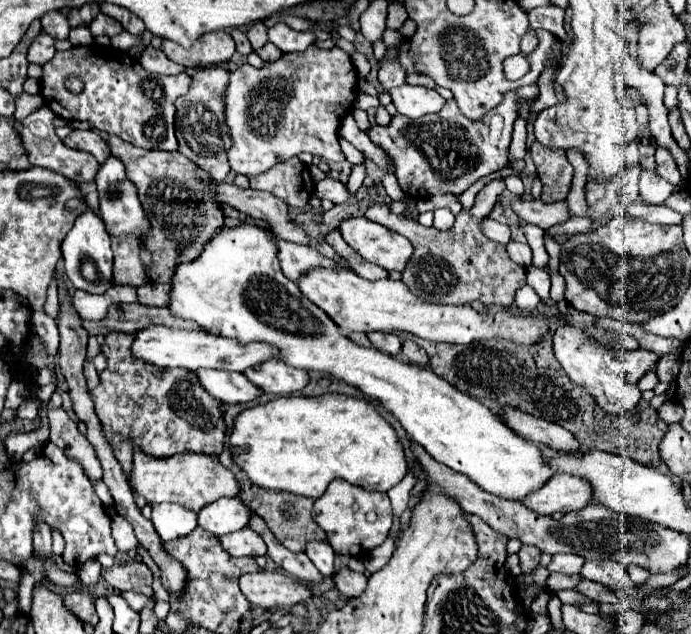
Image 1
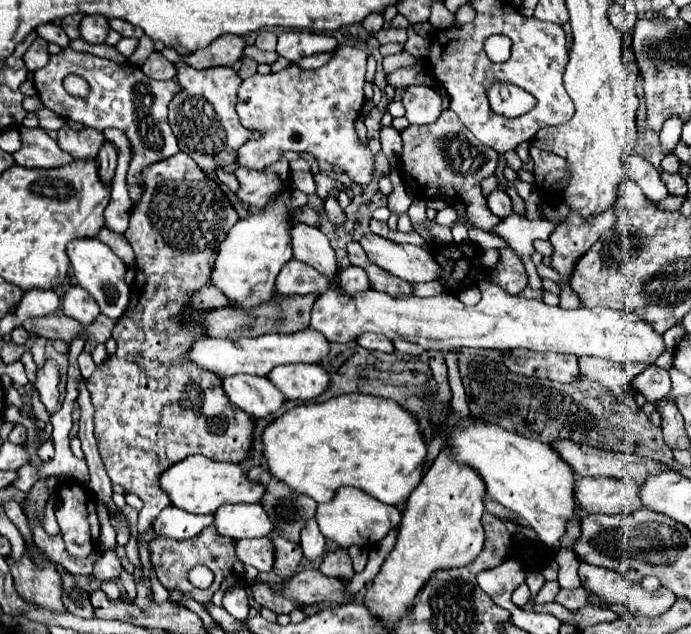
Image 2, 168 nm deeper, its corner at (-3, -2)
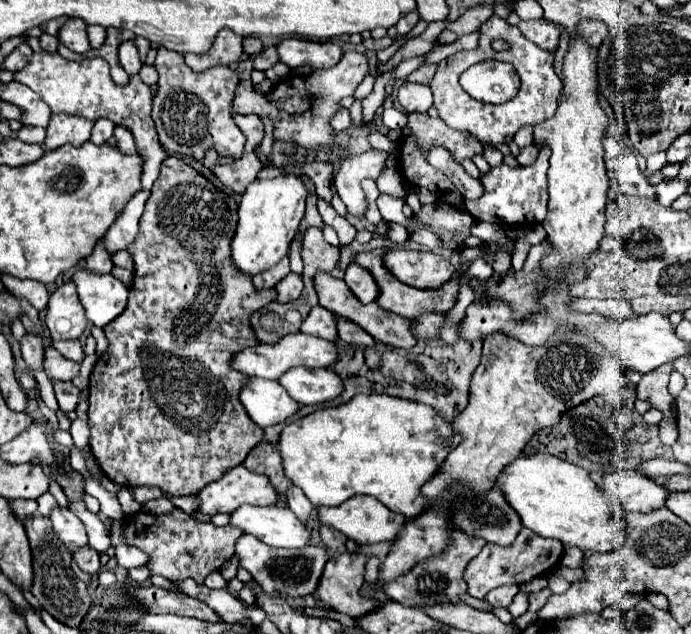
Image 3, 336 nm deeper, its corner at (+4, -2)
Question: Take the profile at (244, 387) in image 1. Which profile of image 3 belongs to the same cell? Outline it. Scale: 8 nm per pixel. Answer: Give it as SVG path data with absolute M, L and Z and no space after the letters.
M249 377L239 391L239 399L247 415L259 427L281 423L299 409L299 405L289 399L289 393L285 393L285 389L277 381L269 379Z

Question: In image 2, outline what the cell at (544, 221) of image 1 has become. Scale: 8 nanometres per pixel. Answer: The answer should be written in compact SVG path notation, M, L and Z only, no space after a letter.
M496 187L490 195L488 195L488 209L494 213L494 215L498 215L500 219L504 219L504 217L508 217L510 213L512 213L512 201L510 201L510 197L508 197L508 193L504 191L504 189L500 189L500 187Z

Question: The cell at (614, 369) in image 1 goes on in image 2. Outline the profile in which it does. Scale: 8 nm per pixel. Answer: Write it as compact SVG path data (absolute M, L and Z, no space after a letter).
M580 357L580 369L586 379L602 383L604 387L610 389L610 393L616 399L624 399L624 395L634 395L632 381L646 367L640 367L640 363L616 365L616 363L604 361L604 359L596 359L596 357Z

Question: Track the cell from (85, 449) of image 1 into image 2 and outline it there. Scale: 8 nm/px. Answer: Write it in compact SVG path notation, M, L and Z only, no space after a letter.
M46 357L44 365L36 371L36 391L40 395L40 401L46 409L56 409L58 405L58 383L60 383L60 371L58 365Z

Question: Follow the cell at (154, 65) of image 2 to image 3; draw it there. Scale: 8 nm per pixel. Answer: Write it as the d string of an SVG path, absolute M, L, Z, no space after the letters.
M145 63L145 65L141 67L141 71L139 71L139 77L141 77L149 87L153 87L153 89L157 87L159 75L157 75L157 69L155 69L153 65L147 65L147 63Z

